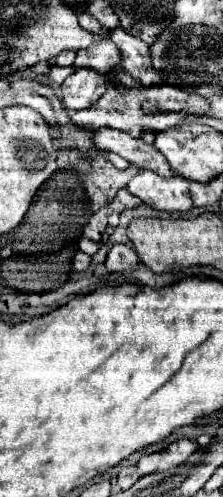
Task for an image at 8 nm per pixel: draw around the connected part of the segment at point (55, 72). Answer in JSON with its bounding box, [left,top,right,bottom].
[46,64,74,83]

